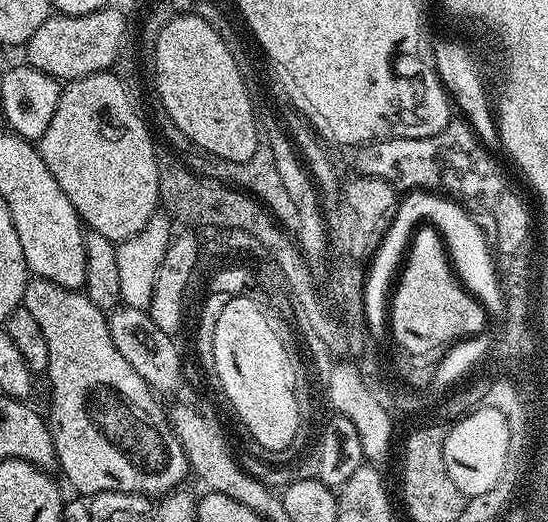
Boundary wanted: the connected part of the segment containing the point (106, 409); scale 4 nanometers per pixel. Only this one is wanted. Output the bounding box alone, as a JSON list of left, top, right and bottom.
[21,278,189,498]

